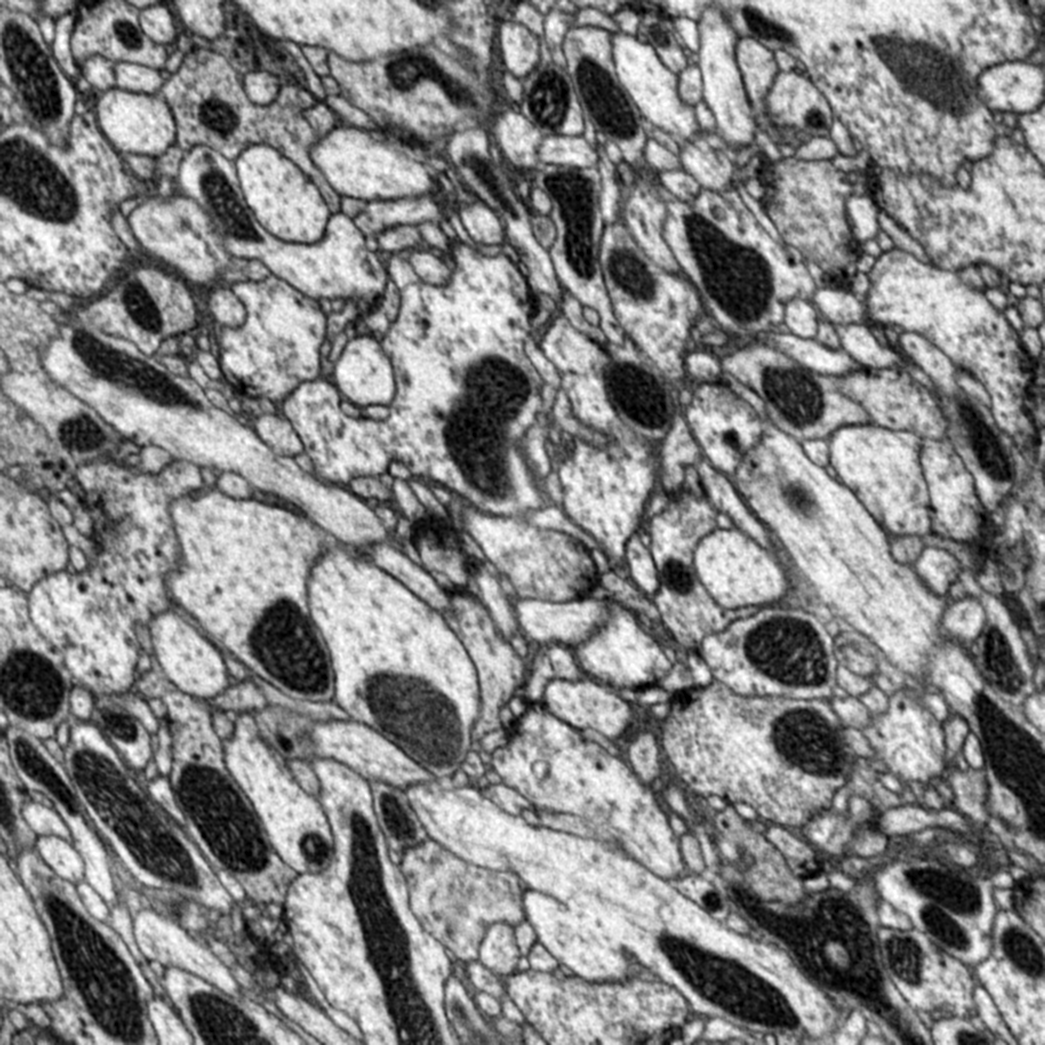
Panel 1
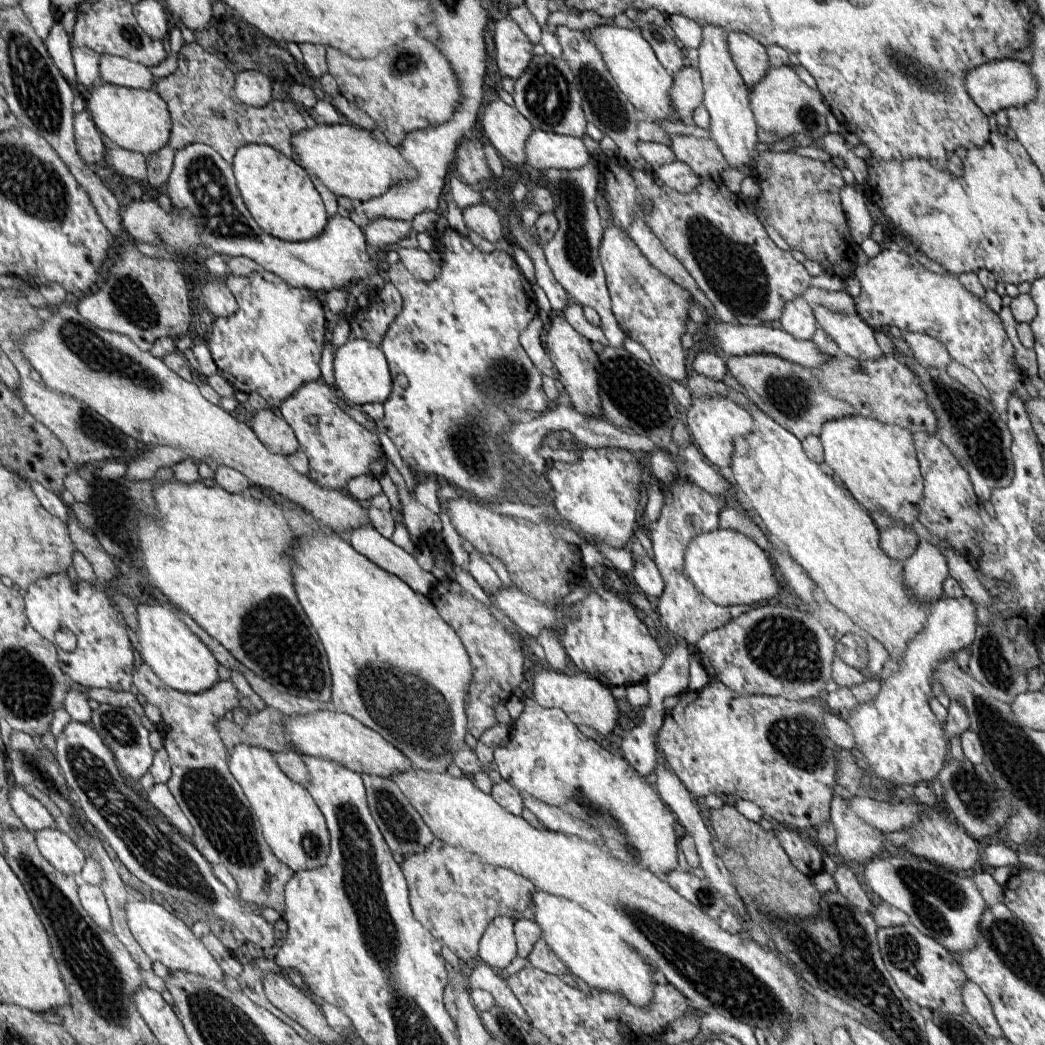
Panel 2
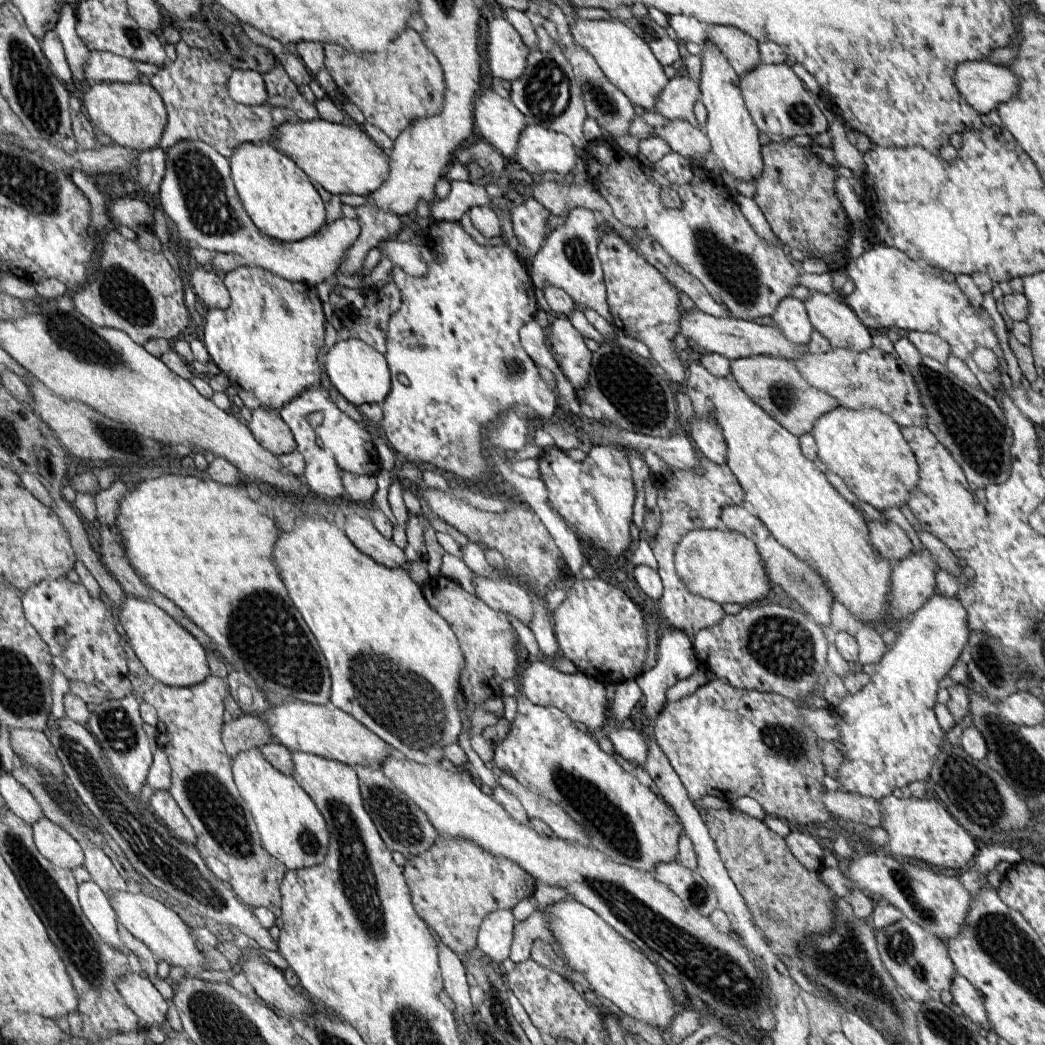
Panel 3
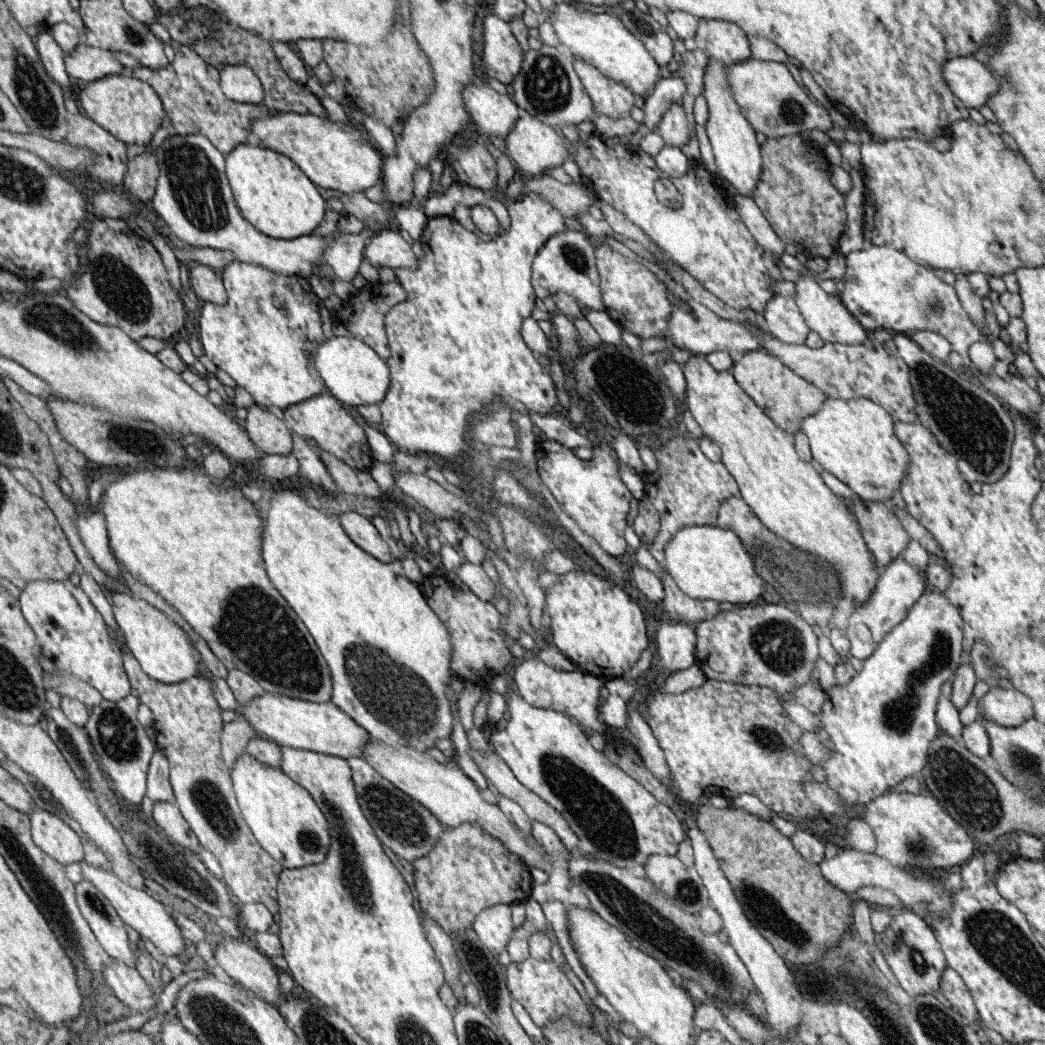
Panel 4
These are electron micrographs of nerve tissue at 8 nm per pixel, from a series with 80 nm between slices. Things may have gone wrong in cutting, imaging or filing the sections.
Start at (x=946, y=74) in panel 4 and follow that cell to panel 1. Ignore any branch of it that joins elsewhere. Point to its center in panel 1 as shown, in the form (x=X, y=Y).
(x=1019, y=87)

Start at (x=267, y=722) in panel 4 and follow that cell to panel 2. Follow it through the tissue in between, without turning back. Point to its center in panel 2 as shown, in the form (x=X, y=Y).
(x=335, y=736)

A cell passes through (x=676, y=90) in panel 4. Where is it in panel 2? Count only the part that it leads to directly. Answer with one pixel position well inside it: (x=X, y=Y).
(x=687, y=92)

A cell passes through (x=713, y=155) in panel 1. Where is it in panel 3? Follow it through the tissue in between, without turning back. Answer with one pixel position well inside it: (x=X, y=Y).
(x=685, y=140)

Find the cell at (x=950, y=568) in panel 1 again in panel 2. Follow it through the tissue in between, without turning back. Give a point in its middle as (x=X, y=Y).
(x=924, y=573)

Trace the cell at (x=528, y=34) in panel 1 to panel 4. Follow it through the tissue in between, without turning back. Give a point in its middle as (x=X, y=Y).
(x=504, y=58)

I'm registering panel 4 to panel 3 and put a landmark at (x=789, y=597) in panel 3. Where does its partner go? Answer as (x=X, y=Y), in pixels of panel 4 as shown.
(x=789, y=597)

